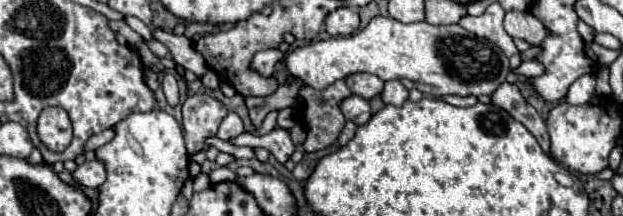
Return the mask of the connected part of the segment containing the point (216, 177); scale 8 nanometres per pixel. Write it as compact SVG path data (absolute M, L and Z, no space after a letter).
M218 167L218 169L210 171L208 177L210 177L210 183L216 185L216 183L224 183L224 181L234 181L236 173L232 169L228 169L228 167Z

